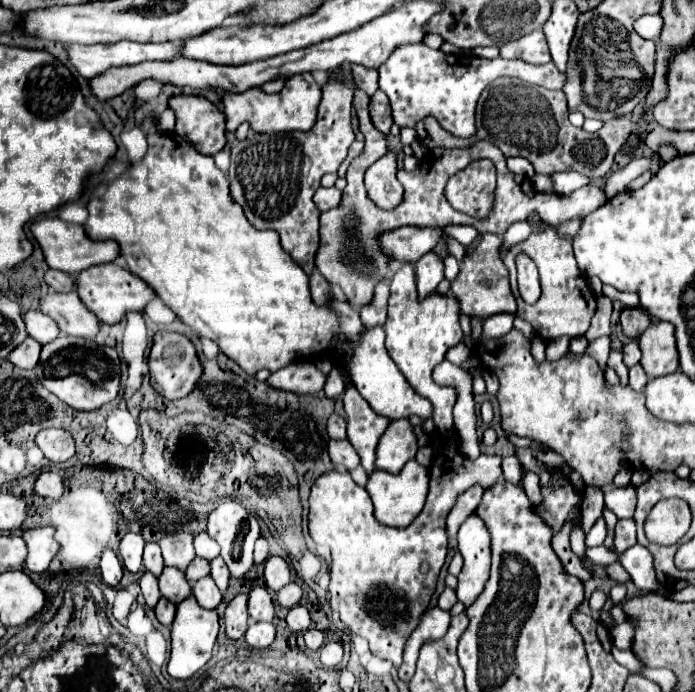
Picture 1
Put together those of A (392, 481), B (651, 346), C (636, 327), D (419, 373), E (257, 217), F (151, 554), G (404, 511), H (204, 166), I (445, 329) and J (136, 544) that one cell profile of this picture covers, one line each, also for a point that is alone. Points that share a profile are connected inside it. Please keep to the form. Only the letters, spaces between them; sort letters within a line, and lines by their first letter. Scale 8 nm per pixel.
A G
B
C
D I
E
F
H
J

